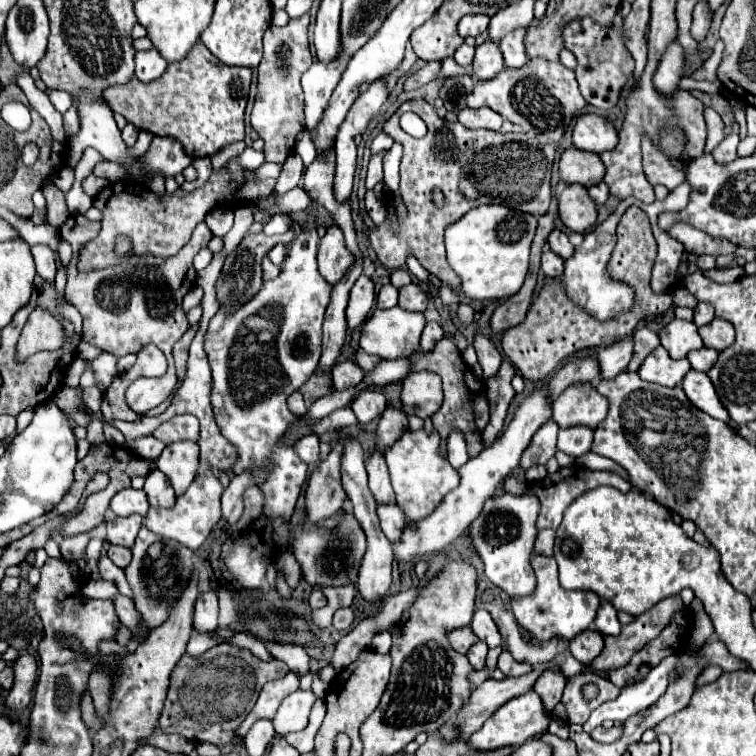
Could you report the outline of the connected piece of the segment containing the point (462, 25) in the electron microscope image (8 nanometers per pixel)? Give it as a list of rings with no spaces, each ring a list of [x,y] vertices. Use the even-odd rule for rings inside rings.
[[[466,15],[460,19],[458,23],[458,31],[462,37],[478,37],[482,35],[490,25],[490,17],[488,15]]]

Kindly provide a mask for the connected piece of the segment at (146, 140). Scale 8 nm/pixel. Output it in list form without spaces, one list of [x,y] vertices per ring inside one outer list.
[[[140,131],[135,145],[129,150],[130,155],[133,157],[139,157],[143,155],[148,150],[152,139],[152,133],[147,131]]]

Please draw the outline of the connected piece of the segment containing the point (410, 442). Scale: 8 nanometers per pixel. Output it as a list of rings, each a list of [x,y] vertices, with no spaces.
[[[424,429],[420,431],[404,431],[404,435],[386,449],[386,463],[390,469],[392,485],[396,491],[396,503],[402,507],[408,519],[422,519],[434,511],[434,507],[442,501],[446,493],[458,487],[458,471],[438,453],[440,437],[436,431],[428,435]]]

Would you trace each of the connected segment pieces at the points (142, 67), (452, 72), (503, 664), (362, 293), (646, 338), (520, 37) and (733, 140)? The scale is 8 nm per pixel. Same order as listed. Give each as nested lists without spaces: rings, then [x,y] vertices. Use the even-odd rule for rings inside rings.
[[[150,49],[150,51],[138,51],[136,53],[136,77],[144,83],[158,79],[164,71],[166,71],[166,61],[162,59],[162,55],[158,55],[158,49]]]
[[[454,57],[442,59],[442,67],[440,67],[440,71],[438,71],[438,79],[445,81],[446,79],[450,79],[450,77],[458,77],[458,75],[470,75],[474,81],[477,81],[470,65],[462,67],[462,65],[458,65],[458,63],[454,61]]]
[[[508,651],[500,653],[500,657],[498,657],[498,669],[504,675],[512,675],[512,677],[520,677],[520,675],[526,675],[526,673],[532,671],[532,667],[528,663],[518,663]]]
[[[360,275],[350,291],[350,299],[348,299],[348,307],[346,307],[348,329],[354,329],[366,321],[366,317],[372,309],[374,297],[376,297],[374,283],[366,275]]]
[[[638,327],[634,331],[634,357],[628,365],[628,371],[638,371],[638,367],[642,365],[642,361],[660,345],[660,339],[654,331],[650,331],[648,327]]]
[[[520,27],[518,31],[512,31],[510,35],[506,35],[502,41],[500,41],[500,49],[504,53],[504,63],[506,67],[512,67],[512,69],[518,69],[522,67],[528,57],[526,57],[526,49],[524,49],[524,35],[526,35],[526,29]]]
[[[736,133],[728,135],[714,151],[712,151],[712,157],[716,163],[730,163],[736,159],[736,145],[738,145],[740,137]]]

